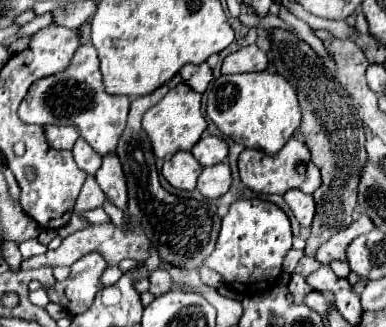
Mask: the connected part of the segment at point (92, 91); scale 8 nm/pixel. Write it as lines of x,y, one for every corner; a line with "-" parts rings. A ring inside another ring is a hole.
83,44
67,70
41,78
29,88
27,96
21,102
21,110
17,112
19,118
25,124
41,124
41,126
75,124
81,132
81,138
85,138
93,146
93,150
99,152
99,156
115,152
117,140
125,130
125,120
131,102
127,96
113,96
105,92
101,70
97,68
97,64
99,64
97,50
91,44
-
35,120
55,120
55,122
35,122

